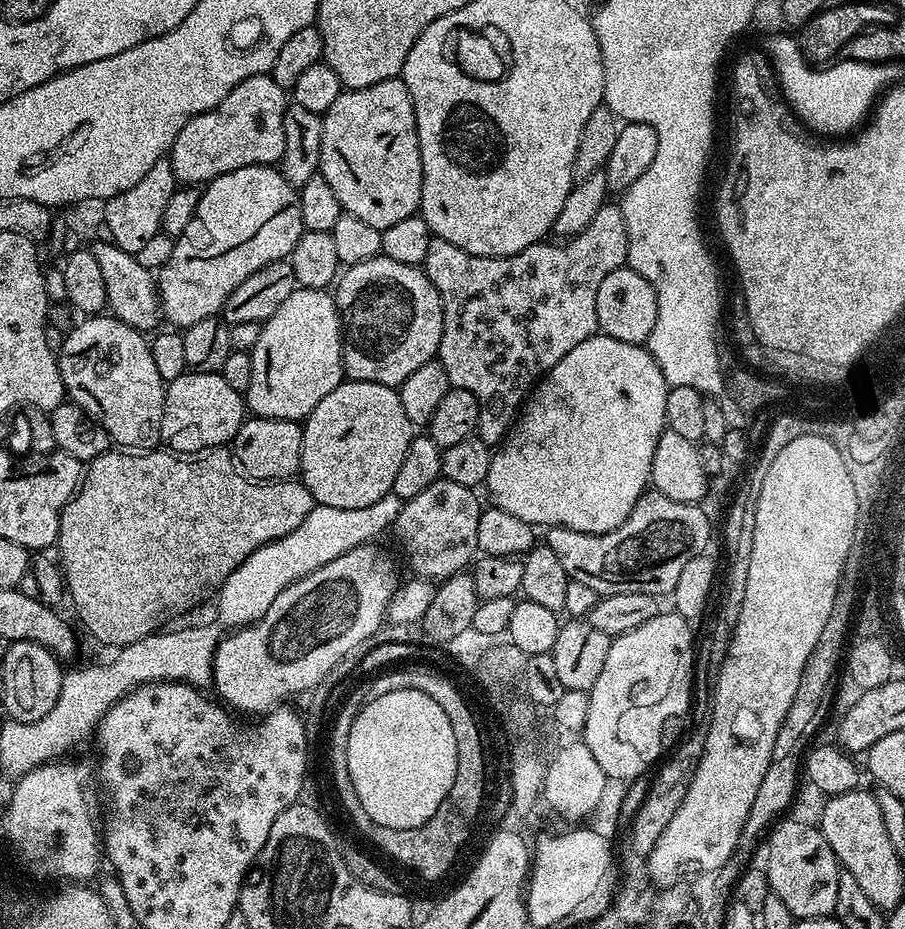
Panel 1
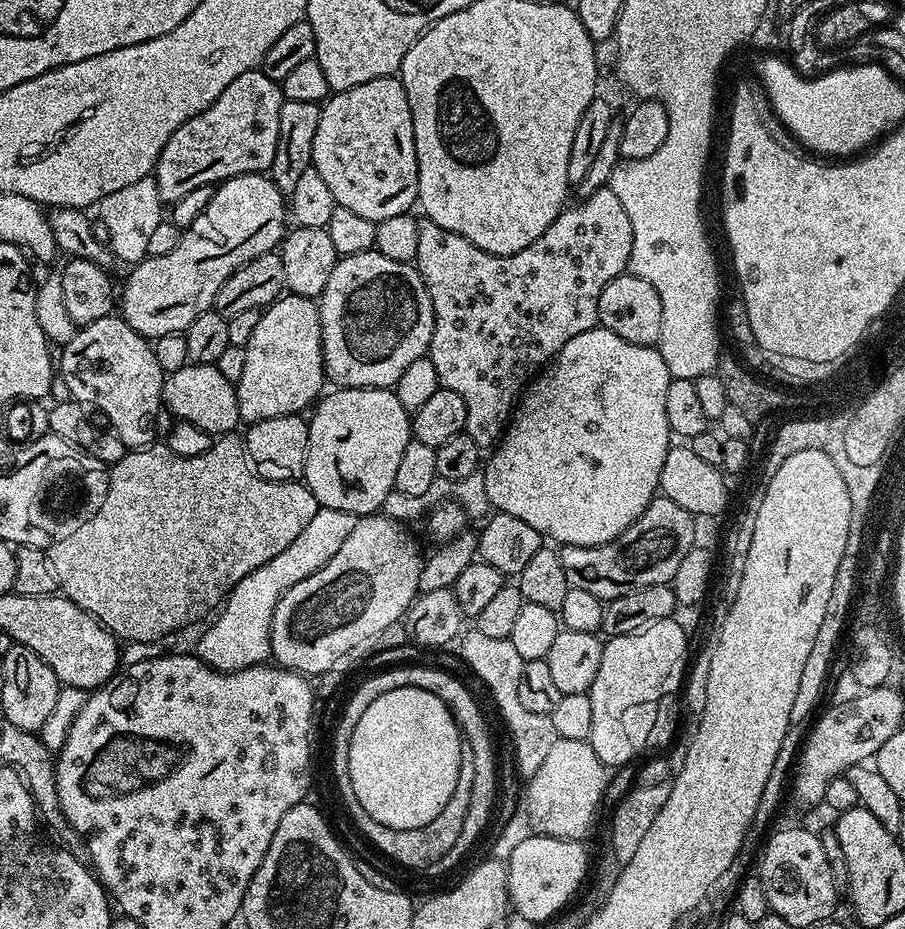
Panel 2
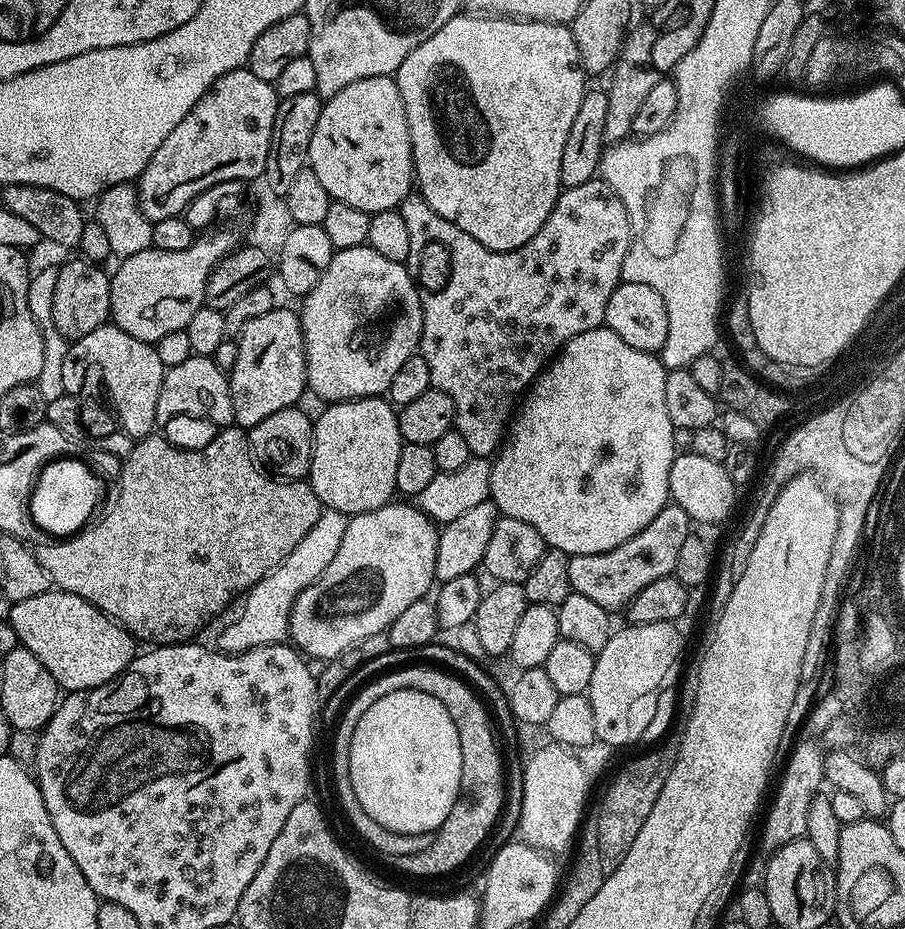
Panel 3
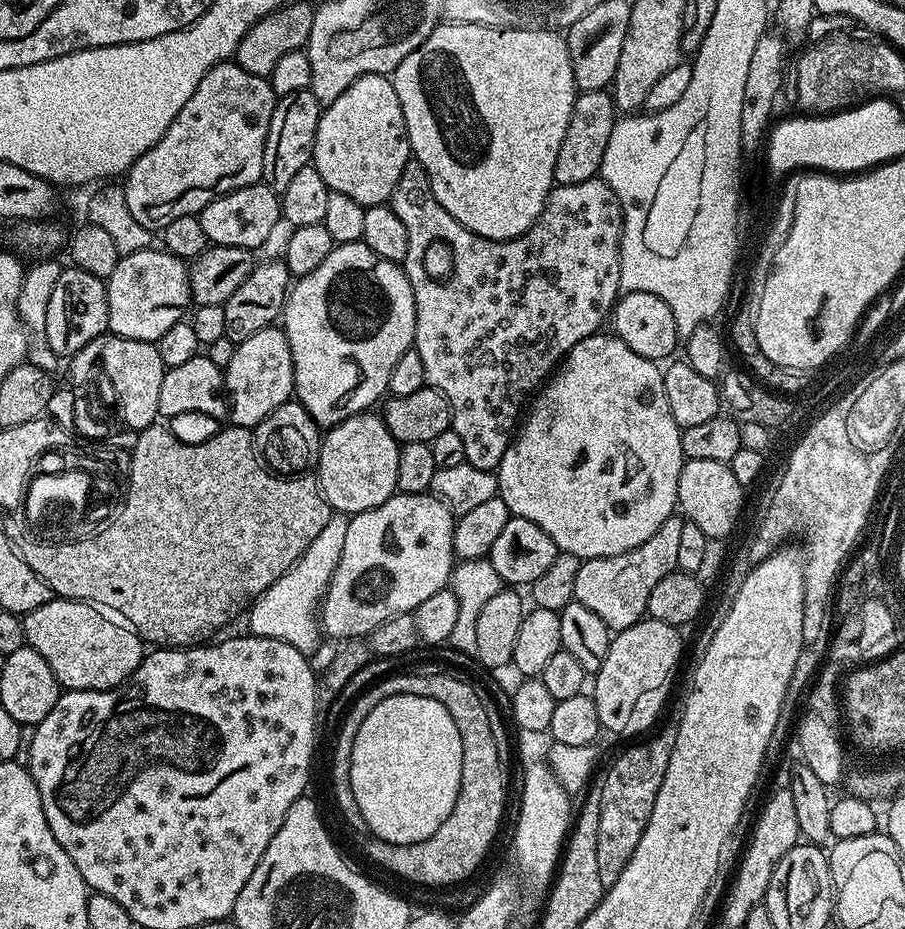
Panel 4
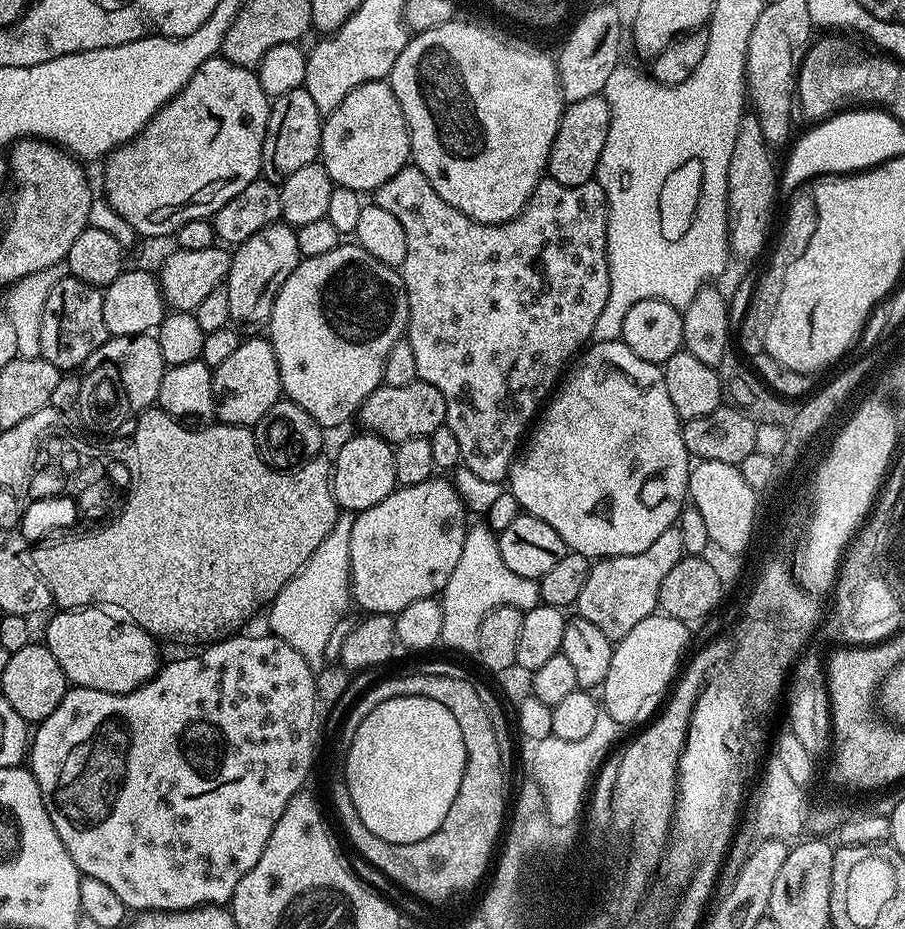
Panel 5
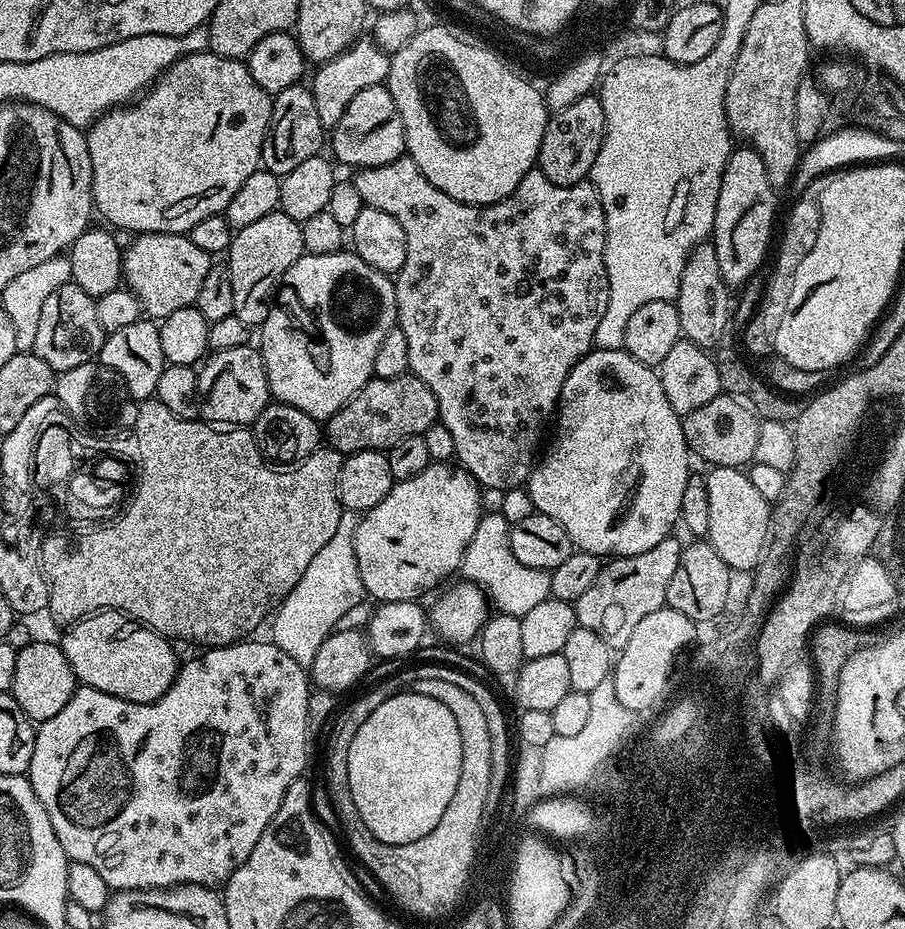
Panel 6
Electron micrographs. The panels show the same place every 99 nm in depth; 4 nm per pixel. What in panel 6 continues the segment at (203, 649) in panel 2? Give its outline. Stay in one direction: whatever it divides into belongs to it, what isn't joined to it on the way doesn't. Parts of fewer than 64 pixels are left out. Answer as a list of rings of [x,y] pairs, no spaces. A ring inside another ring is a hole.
[[[341,511],[330,542],[326,542],[326,546],[322,546],[322,550],[314,554],[310,566],[306,566],[306,574],[298,578],[298,586],[294,586],[290,594],[286,594],[271,617],[271,643],[286,650],[286,654],[290,654],[290,658],[294,658],[294,662],[298,662],[298,666],[306,670],[311,669],[314,654],[318,654],[318,646],[326,642],[342,614],[348,613],[349,609],[365,599],[362,578],[358,574],[358,558],[354,554],[354,538],[360,517],[361,513],[358,512]]]

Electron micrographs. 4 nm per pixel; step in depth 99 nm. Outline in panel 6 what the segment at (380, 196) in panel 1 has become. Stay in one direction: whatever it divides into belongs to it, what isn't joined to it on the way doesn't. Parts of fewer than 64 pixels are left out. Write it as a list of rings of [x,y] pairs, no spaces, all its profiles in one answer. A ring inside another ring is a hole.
[[[384,84],[366,86],[366,90],[358,90],[346,106],[346,114],[338,118],[338,122],[330,130],[331,155],[337,161],[349,164],[352,170],[394,162],[398,157],[405,155],[404,127],[402,118],[398,114],[398,106],[394,106],[394,98]]]

